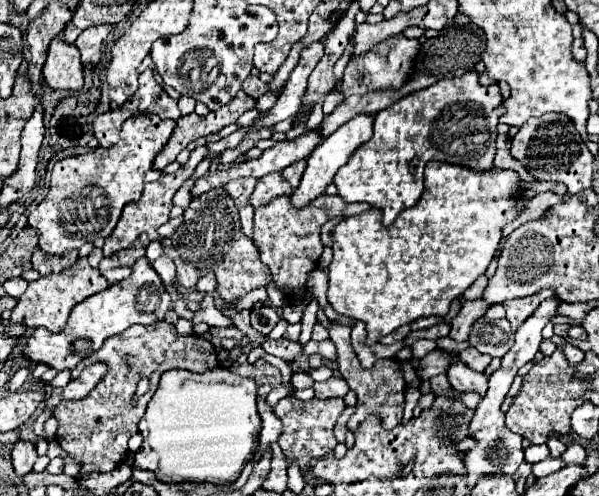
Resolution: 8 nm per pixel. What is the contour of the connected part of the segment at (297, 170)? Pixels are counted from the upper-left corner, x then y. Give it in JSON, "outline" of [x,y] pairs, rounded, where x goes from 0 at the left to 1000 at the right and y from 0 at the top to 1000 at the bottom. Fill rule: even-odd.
{"outline":[[[501,323],[501,327],[491,327],[491,335],[471,343],[471,355],[481,363],[481,371],[487,379],[494,379],[501,371],[501,359],[508,351],[508,339],[511,339],[511,323]]]}

